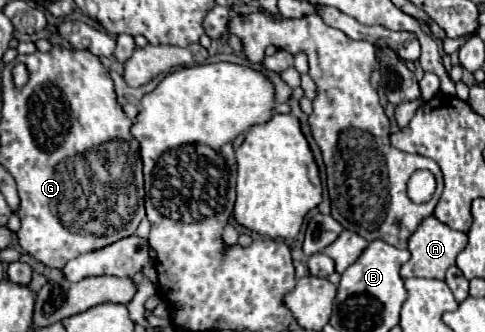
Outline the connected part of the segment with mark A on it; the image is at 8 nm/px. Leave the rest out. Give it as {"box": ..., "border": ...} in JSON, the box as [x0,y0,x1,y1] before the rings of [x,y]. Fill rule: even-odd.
{"box":[400,217,468,279],"border":[[[436,217],[424,219],[418,229],[412,233],[408,241],[408,251],[412,253],[410,261],[406,261],[400,269],[400,275],[406,277],[432,277],[432,279],[444,279],[444,273],[450,265],[454,265],[456,255],[466,247],[468,235],[450,229],[448,225],[440,223]]]}

